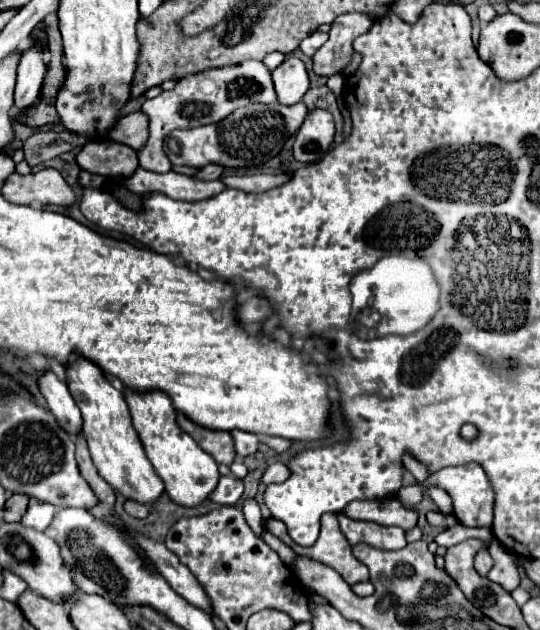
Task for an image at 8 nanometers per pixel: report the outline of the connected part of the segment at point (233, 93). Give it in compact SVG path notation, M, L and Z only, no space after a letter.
M244 61L238 65L204 69L182 77L172 91L162 91L158 97L148 99L142 105L142 111L150 117L150 139L146 147L138 151L140 167L154 173L171 171L172 164L164 152L164 140L170 131L218 123L234 109L254 101L260 101L260 103L276 101L270 71L262 61Z

